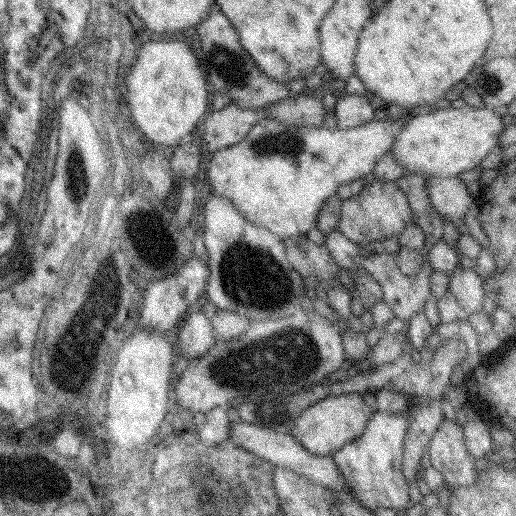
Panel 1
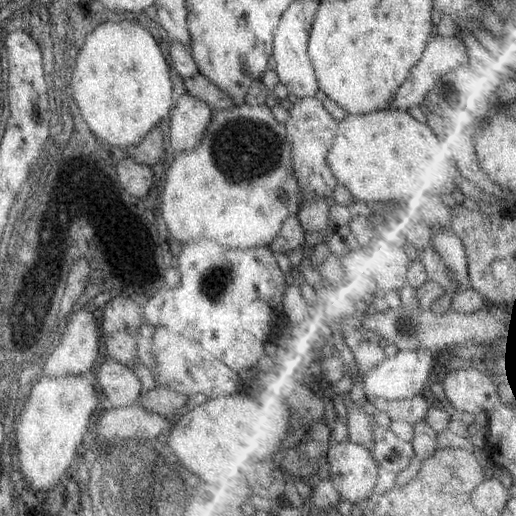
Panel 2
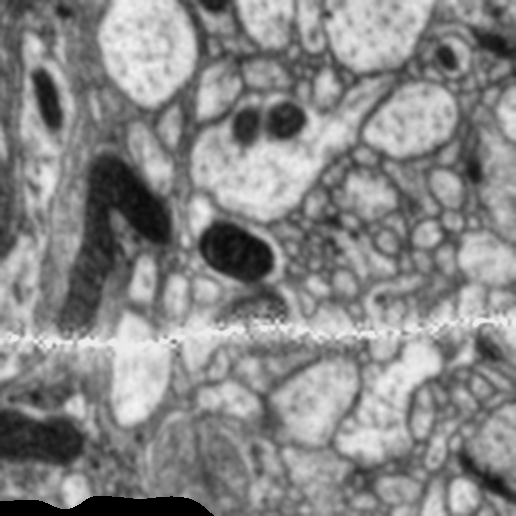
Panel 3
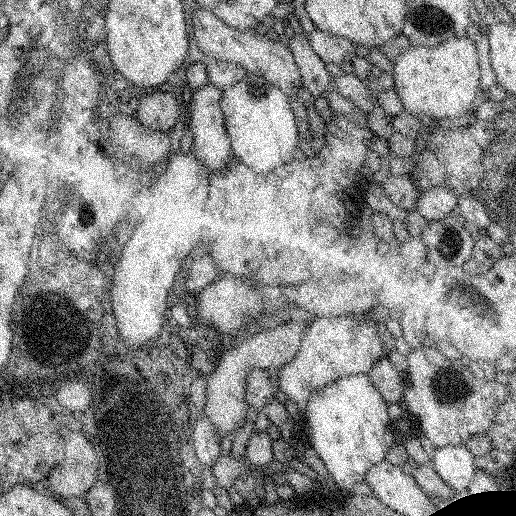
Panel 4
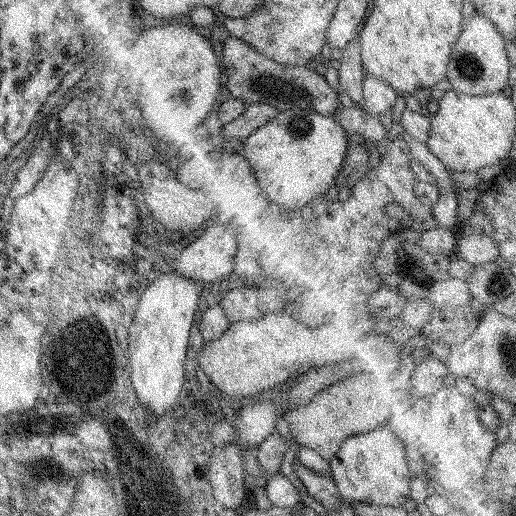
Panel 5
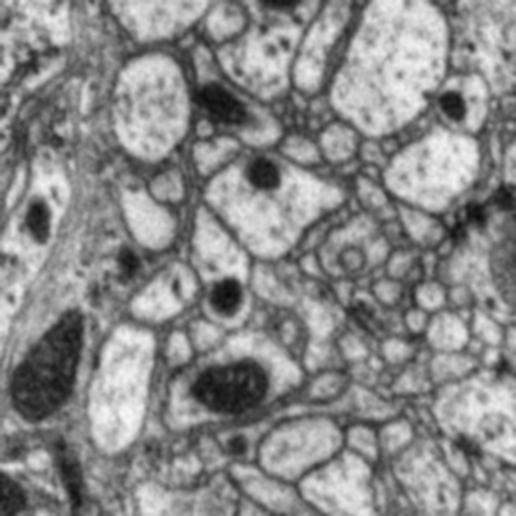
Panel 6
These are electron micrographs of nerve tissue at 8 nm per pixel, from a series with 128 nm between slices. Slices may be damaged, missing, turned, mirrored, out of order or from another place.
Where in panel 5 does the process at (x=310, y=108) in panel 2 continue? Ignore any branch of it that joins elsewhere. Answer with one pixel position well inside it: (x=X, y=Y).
(x=378, y=97)

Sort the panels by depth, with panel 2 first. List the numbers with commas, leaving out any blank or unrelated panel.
2, 3, 1, 6, 5, 4

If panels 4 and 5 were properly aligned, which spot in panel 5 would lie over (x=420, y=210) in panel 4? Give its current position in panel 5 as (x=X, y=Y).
(x=466, y=250)

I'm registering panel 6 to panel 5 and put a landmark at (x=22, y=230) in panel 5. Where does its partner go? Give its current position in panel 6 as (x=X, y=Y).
(x=8, y=247)

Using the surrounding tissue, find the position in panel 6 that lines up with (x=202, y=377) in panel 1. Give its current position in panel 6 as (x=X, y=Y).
(x=176, y=399)

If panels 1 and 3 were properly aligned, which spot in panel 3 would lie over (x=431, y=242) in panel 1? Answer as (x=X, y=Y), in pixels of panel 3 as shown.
(x=419, y=214)

